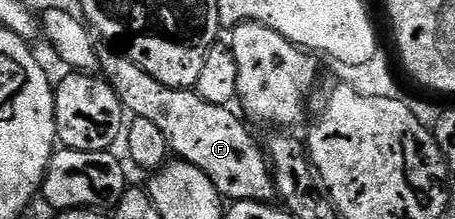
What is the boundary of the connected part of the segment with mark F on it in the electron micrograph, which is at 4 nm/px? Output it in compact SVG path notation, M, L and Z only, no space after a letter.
M108 47L99 48L103 76L115 87L125 111L146 118L162 129L175 158L202 169L225 200L249 199L255 203L268 203L277 198L276 183L272 180L272 168L265 152L258 139L256 143L255 137L248 132L249 124L239 114L236 116L231 106L211 104L192 89L162 85L127 55Z

